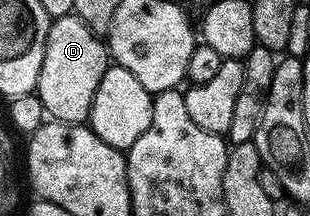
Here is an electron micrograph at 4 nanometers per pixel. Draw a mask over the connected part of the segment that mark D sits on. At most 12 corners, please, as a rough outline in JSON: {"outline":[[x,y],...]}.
{"outline":[[79,16],[53,17],[36,89],[47,117],[86,124],[111,64]]}

